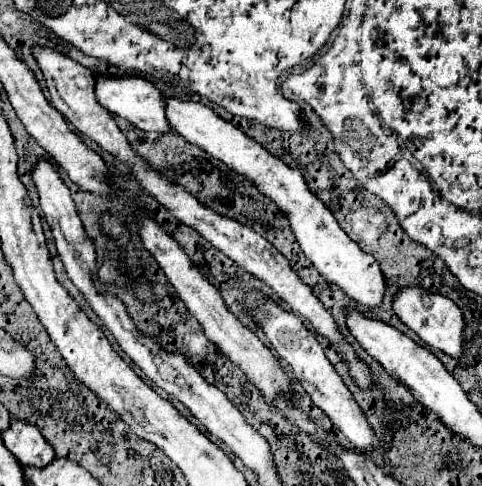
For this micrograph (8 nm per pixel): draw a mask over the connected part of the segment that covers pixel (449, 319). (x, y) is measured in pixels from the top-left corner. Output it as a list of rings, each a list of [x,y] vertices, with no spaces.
[[[409,287],[409,289],[399,289],[393,297],[393,311],[395,315],[409,327],[413,329],[423,343],[441,349],[443,353],[451,355],[451,357],[461,357],[463,355],[463,315],[461,309],[447,297],[439,295],[439,293],[431,293],[423,287]]]

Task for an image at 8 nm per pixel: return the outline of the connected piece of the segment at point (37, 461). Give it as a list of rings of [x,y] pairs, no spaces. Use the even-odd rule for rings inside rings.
[[[11,419],[9,429],[1,431],[1,439],[21,465],[43,467],[55,459],[55,451],[41,431],[23,419]]]

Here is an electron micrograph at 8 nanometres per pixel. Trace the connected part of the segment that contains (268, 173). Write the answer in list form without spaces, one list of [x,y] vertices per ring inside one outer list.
[[[167,99],[167,119],[169,125],[189,143],[205,149],[211,157],[223,161],[235,173],[249,179],[257,191],[269,197],[279,211],[289,219],[291,229],[301,245],[301,251],[307,255],[309,261],[317,267],[317,271],[331,283],[339,285],[349,299],[363,303],[367,307],[381,305],[381,295],[385,293],[385,281],[377,261],[365,251],[355,245],[347,237],[347,233],[339,227],[333,213],[313,195],[297,169],[291,169],[281,159],[267,153],[257,141],[249,139],[243,131],[233,127],[229,121],[217,117],[209,107],[193,101],[179,101]]]

